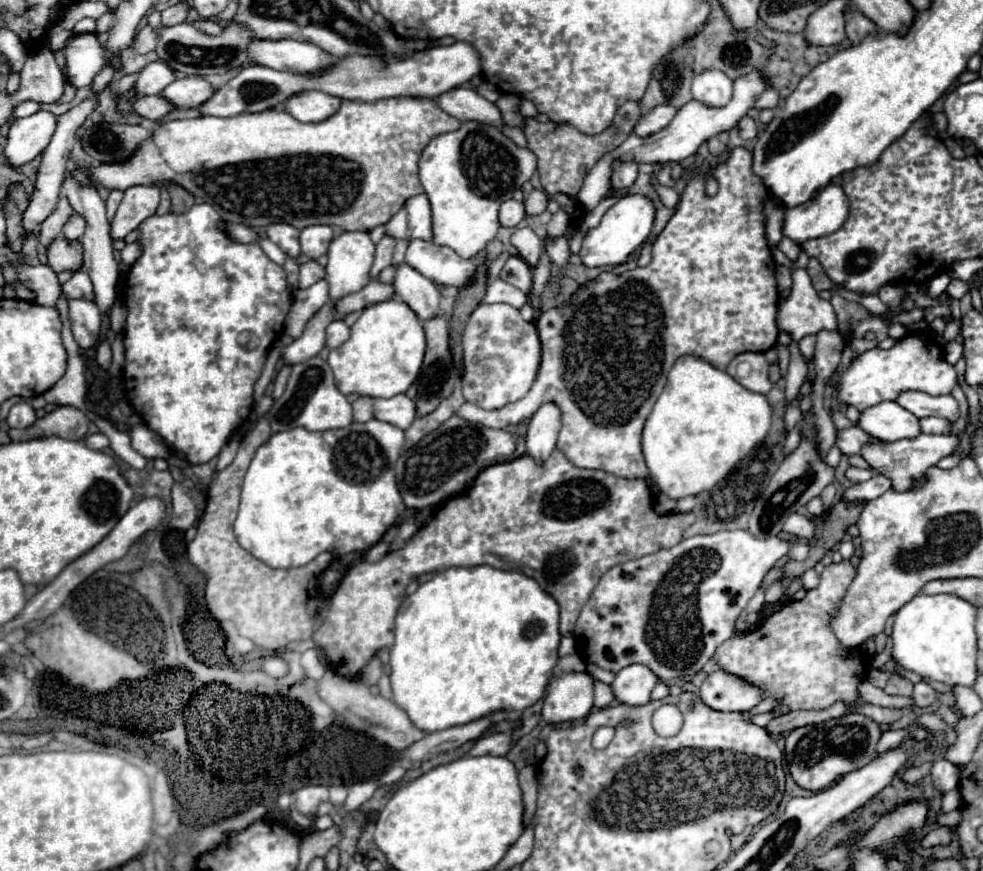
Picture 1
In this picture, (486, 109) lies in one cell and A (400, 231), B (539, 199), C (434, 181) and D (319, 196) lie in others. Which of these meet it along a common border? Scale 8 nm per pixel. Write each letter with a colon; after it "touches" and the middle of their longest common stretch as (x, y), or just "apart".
A: apart
B: apart
C: touches (482, 122)
D: touches (445, 111)

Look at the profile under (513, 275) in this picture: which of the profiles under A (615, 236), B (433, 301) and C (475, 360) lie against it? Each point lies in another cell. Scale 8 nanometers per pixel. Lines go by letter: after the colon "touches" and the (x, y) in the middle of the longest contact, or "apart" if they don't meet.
A: apart
B: apart
C: apart

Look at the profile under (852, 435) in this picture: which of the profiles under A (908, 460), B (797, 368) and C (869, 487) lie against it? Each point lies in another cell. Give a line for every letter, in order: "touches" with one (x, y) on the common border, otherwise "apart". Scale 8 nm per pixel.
A: touches (866, 442)
B: apart
C: apart

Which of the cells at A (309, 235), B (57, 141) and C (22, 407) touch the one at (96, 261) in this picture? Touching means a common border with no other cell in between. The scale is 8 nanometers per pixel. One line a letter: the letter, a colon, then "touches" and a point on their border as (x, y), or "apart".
A: apart
B: touches (63, 182)
C: apart

